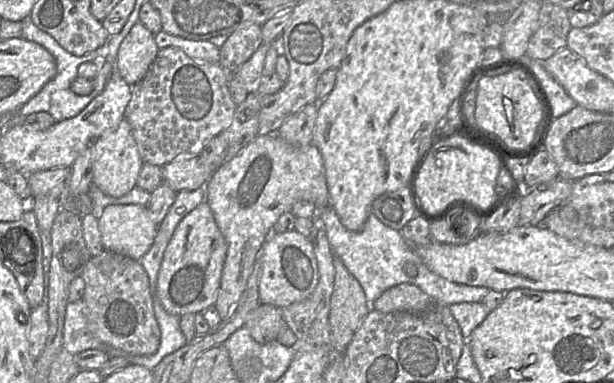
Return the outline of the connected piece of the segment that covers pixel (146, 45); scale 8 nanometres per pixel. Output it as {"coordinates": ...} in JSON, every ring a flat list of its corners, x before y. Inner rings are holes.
{"coordinates":[[138,20,118,47,115,70,133,85,145,76,158,51,154,33]]}

